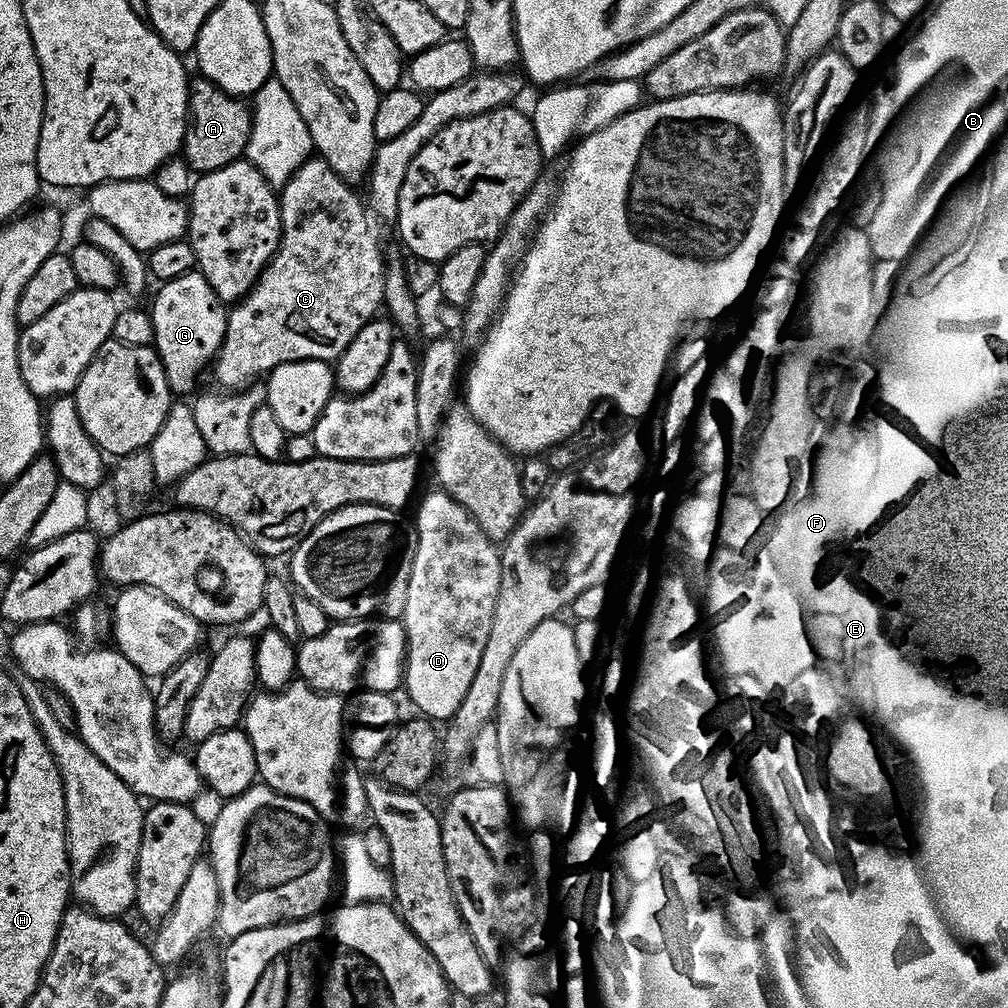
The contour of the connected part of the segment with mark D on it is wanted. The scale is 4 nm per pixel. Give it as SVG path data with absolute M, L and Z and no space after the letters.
M443 490L428 492L415 505L416 520L414 519L414 558L410 566L410 582L406 586L406 604L402 613L404 633L408 636L408 655L404 661L403 687L408 687L408 696L412 704L417 708L417 713L431 718L433 721L451 721L452 716L462 706L462 698L466 698L466 690L470 690L470 682L474 682L474 674L478 671L478 662L482 662L482 649L486 647L487 635L490 634L490 626L493 624L494 606L498 602L498 586L500 585L500 548L486 534L482 534L482 526L474 522L474 518L457 502L453 496Z

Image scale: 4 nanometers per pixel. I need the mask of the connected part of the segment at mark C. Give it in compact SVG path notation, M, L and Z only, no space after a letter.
M309 158L303 164L297 166L287 182L279 189L278 199L280 202L280 245L272 255L271 260L260 271L260 277L256 284L245 294L244 299L235 301L227 309L228 321L226 322L226 332L218 355L211 365L210 372L216 375L219 386L224 390L243 389L251 376L263 377L272 371L279 364L285 364L291 360L327 360L334 362L340 356L342 350L346 348L346 342L362 330L362 326L367 320L373 319L381 311L384 302L384 270L386 267L385 257L382 258L380 250L380 232L376 229L376 220L372 217L372 212L360 201L360 196L355 192L353 185L349 181L343 180L330 165L319 158Z

